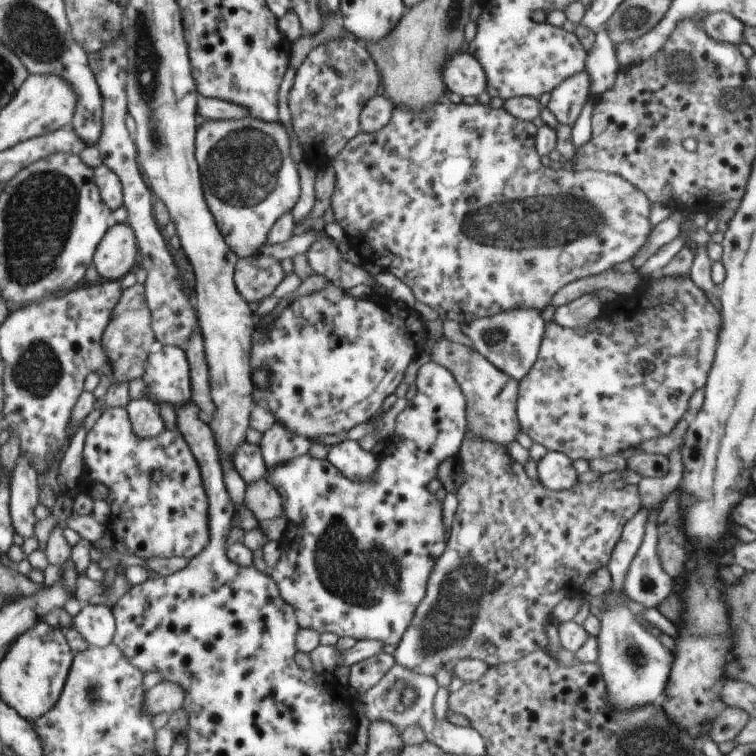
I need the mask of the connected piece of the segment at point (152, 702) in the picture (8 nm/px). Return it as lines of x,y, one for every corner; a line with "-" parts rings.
165,681
149,691
146,711
150,711
155,716
163,712
174,713
180,708
185,708
187,697
188,691
180,684

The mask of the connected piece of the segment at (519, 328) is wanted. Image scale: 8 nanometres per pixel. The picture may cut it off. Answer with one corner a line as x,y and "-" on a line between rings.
520,307
512,311
497,313
496,315
475,319
462,325
462,333
472,341
472,346
481,356
487,358
496,368
502,369
508,376
522,381
532,366
537,362
539,349
546,333
547,324
542,319
542,311
535,307

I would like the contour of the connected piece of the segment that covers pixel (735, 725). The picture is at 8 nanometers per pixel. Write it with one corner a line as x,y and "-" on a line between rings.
723,707
720,716
711,724
708,736
717,745
734,741
749,720
749,715
744,710
735,707

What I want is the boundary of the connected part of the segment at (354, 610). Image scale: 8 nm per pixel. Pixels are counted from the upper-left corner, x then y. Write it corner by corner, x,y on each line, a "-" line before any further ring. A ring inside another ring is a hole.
433,361
424,364
418,370
418,377
415,383
418,386
416,396
398,414
396,419
391,419
391,433
389,437
383,440
383,457
375,457
379,467
372,479
366,481
349,480
328,460
317,460
308,453
293,459
291,462
282,464
282,466
267,470
266,480
274,485
280,496
282,496
283,510
288,520
288,527
284,532
280,545
281,556
270,576
276,582
283,600
295,609
295,613
298,615
299,629
313,629
320,635
331,632
338,635
339,638
354,637
356,639
378,640
384,645
397,646
410,624
412,624
416,608
418,608
426,595
431,571
435,567
438,558
444,553
446,544
448,544
448,528
444,528
444,504
440,503
440,500
432,492
428,492
427,486
428,483
437,478
440,464
446,461
446,458
458,455
468,431
465,397
462,395
454,376
445,367

